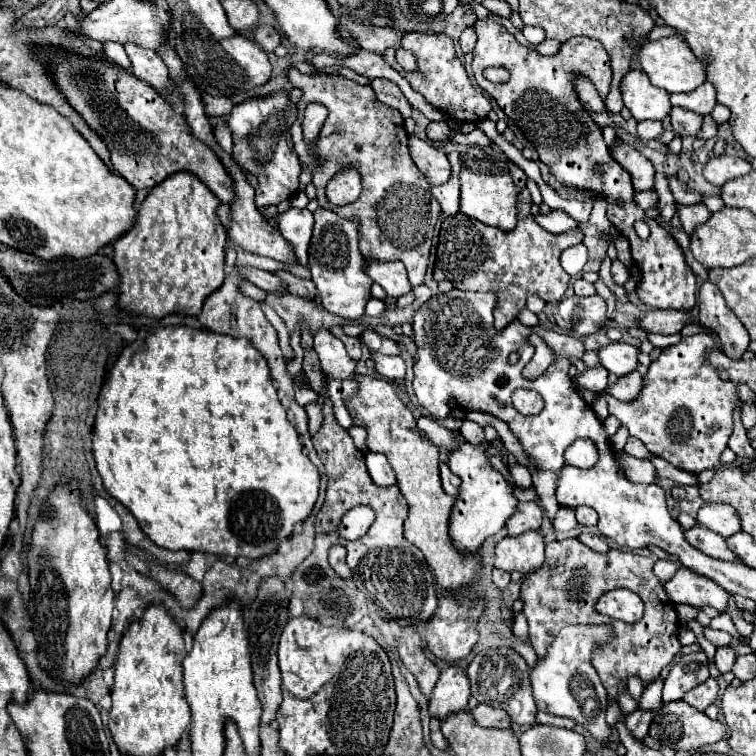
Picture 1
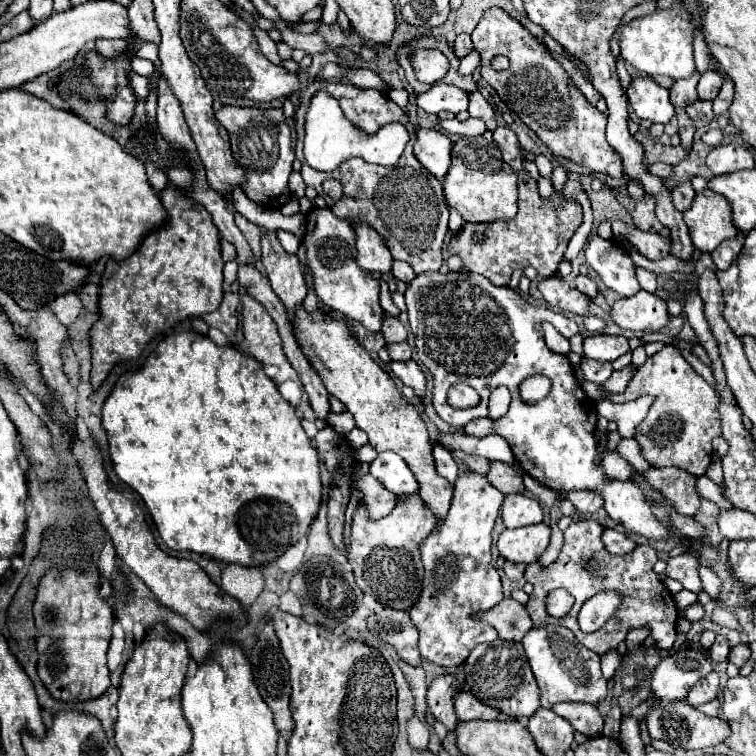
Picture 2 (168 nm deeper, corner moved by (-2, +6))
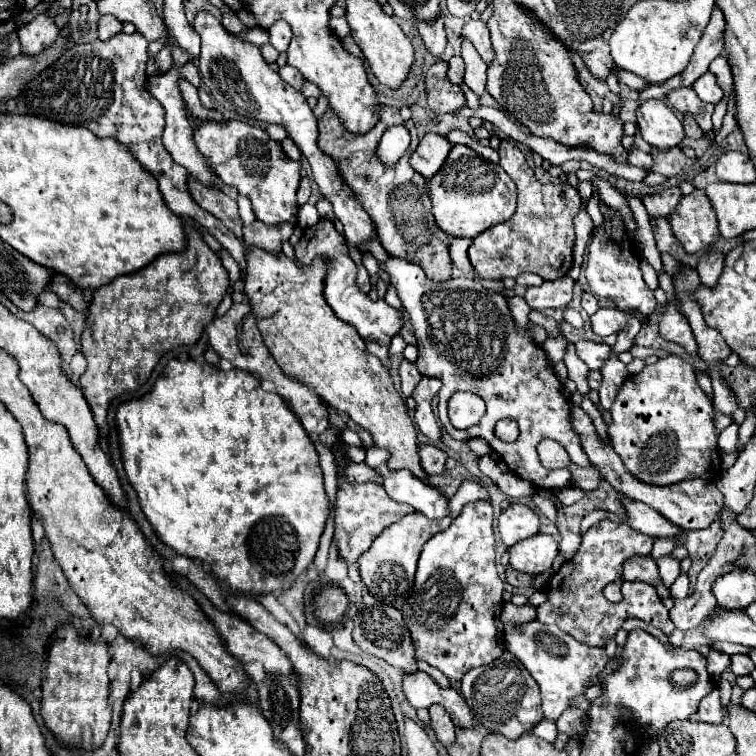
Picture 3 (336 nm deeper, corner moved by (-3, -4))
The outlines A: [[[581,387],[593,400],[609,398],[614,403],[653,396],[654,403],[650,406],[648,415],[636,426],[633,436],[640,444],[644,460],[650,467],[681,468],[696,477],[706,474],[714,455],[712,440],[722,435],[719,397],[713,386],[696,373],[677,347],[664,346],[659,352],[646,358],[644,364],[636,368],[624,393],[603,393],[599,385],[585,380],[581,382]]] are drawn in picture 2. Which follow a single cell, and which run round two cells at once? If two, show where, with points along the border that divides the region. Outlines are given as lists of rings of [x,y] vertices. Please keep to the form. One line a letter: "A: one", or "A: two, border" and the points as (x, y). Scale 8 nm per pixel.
A: one

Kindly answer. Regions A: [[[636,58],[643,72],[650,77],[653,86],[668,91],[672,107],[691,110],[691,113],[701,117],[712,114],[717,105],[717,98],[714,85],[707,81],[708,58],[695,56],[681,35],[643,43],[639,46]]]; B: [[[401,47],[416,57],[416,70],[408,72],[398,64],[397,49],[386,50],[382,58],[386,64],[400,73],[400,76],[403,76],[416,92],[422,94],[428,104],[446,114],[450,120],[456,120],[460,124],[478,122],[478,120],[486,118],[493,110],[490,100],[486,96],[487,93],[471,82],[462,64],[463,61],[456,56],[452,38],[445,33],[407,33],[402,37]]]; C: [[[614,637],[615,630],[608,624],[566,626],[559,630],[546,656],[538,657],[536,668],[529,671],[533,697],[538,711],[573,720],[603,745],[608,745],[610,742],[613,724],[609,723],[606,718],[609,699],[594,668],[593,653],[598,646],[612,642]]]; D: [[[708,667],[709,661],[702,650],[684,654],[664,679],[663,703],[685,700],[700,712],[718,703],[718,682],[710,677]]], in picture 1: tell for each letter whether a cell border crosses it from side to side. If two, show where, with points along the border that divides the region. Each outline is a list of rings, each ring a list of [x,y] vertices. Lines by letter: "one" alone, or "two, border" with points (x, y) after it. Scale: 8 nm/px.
A: two, border (706, 81), (692, 91), (675, 92), (670, 95)
B: one
C: one
D: two, border (709, 677), (692, 687), (682, 697), (683, 699)

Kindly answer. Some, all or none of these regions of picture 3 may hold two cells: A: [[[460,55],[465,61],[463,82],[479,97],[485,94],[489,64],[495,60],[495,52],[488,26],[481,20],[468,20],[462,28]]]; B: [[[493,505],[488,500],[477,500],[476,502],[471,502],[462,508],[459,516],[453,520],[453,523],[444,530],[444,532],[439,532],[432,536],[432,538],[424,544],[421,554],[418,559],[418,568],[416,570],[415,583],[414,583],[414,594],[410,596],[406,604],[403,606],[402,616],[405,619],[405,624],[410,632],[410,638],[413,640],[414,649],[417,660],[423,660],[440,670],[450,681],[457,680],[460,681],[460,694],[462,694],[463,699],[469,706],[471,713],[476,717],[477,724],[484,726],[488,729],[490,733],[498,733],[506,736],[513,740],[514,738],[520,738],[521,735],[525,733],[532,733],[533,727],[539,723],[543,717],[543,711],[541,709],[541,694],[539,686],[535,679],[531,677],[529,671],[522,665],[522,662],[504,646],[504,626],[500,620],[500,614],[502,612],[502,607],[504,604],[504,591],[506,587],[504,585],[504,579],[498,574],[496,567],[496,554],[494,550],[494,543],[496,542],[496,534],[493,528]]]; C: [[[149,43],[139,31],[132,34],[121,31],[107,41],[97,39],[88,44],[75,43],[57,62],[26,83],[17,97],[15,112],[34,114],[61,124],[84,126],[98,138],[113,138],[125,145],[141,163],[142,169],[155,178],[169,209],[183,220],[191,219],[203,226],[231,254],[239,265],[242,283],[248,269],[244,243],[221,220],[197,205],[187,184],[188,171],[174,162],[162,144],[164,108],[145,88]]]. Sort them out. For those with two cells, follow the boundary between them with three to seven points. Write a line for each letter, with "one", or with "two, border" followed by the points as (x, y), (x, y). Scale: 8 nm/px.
A: two, border (463, 39), (466, 39), (474, 47), (478, 55), (488, 64)
B: two, border (505, 649), (488, 664), (469, 669), (460, 680)
C: one

